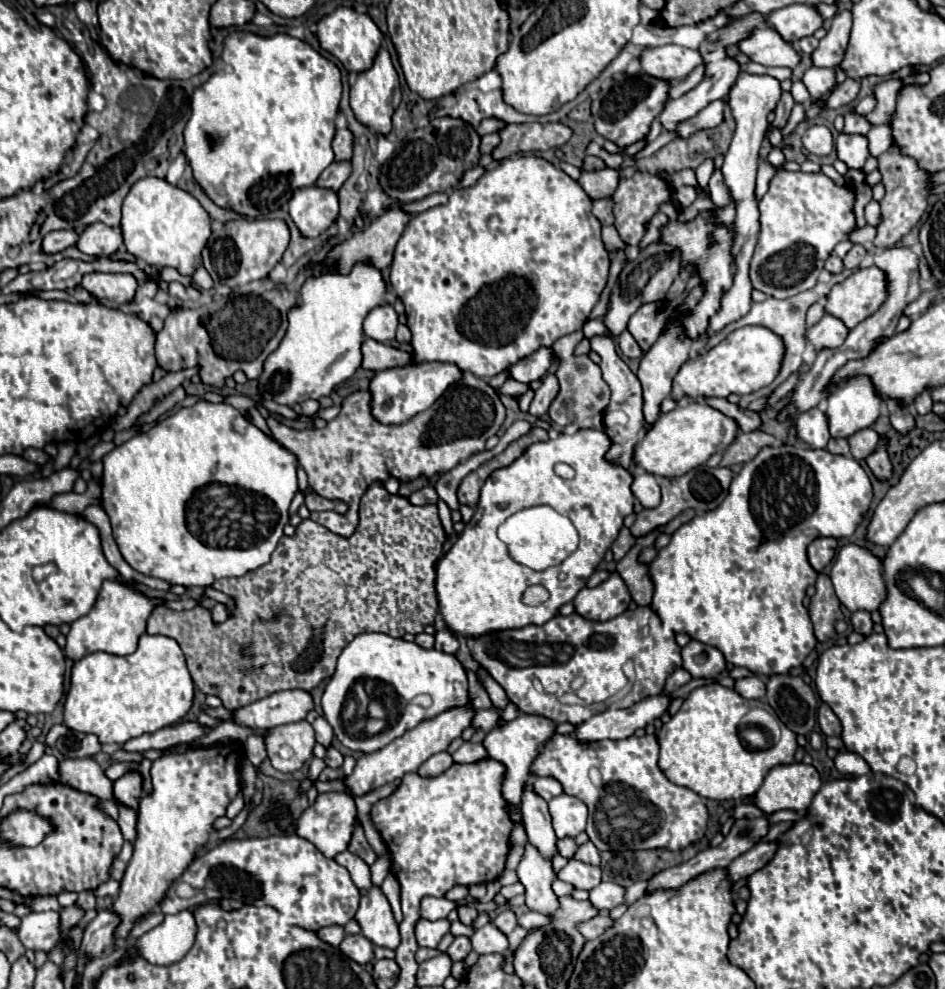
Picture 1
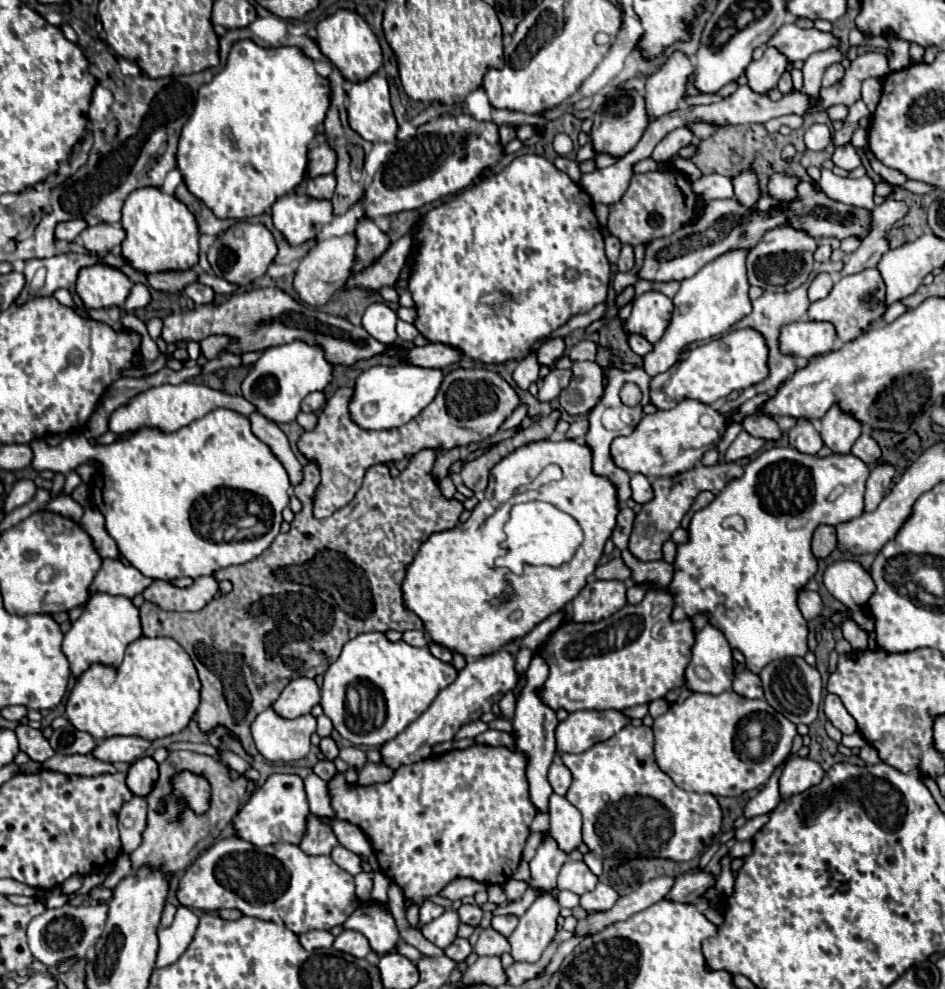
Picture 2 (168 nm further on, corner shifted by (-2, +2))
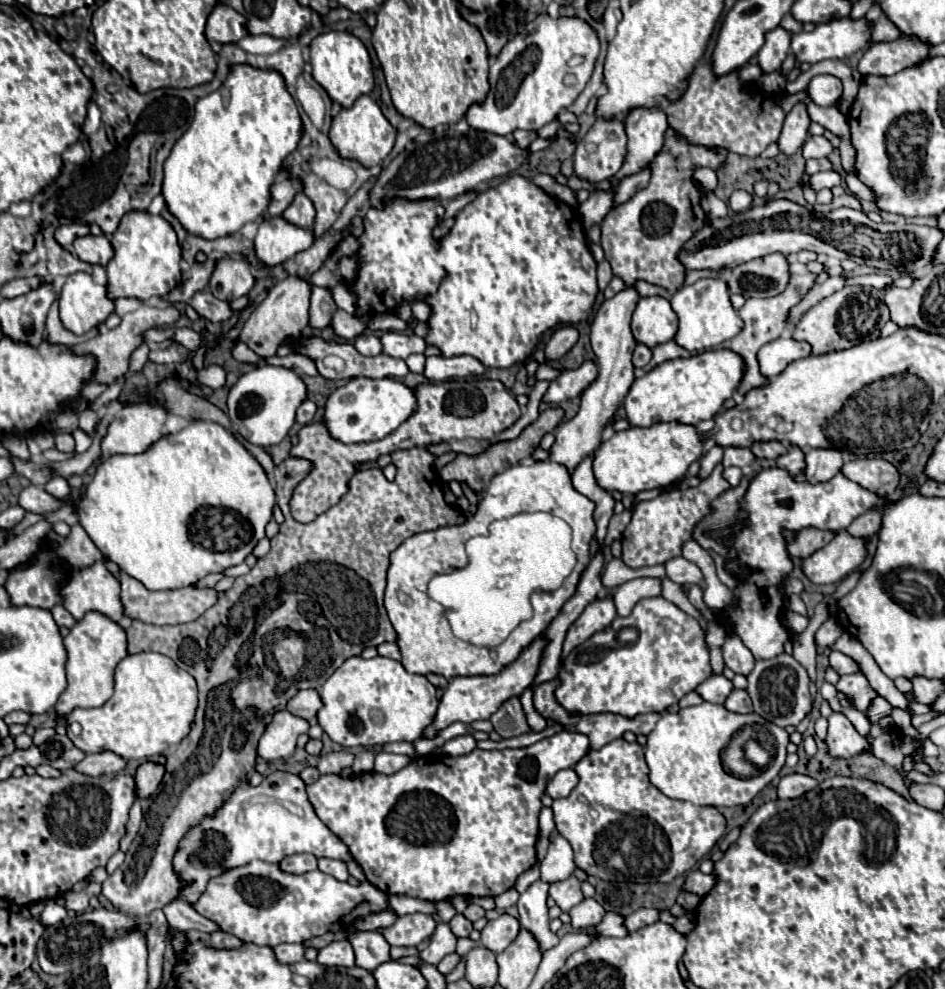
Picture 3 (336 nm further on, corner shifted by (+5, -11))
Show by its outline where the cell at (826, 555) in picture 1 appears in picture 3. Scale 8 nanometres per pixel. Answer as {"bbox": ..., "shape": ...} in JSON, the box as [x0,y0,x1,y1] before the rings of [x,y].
{"bbox":[785,529,833,559],"shape":[[[801,529],[797,535],[785,533],[787,541],[789,541],[789,553],[797,559],[805,559],[811,557],[817,549],[823,549],[833,537],[833,531],[821,531],[821,529]]]}

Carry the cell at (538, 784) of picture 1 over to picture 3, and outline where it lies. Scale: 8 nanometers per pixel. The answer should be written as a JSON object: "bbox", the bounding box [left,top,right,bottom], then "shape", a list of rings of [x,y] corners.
{"bbox":[547,769,579,799],"shape":[[[563,769],[563,771],[555,773],[555,777],[549,779],[547,793],[551,795],[551,799],[567,797],[571,793],[571,789],[577,785],[577,781],[579,781],[579,777],[575,775],[573,769]]]}

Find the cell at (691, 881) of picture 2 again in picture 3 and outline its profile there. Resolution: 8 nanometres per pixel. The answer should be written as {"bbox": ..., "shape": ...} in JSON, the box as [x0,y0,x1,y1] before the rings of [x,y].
{"bbox":[625,909,659,931],"shape":[[[639,909],[635,913],[631,913],[627,919],[625,919],[625,927],[629,931],[637,931],[645,925],[653,925],[659,921],[659,909]]]}

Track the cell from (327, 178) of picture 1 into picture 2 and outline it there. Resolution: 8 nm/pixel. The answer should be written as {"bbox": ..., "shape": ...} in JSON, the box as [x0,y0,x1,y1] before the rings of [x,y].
{"bbox":[306,174,336,200],"shape":[[[328,174],[328,176],[318,176],[318,178],[308,180],[306,192],[308,192],[310,198],[330,200],[332,194],[334,194],[334,188],[336,188],[336,178],[332,174]]]}

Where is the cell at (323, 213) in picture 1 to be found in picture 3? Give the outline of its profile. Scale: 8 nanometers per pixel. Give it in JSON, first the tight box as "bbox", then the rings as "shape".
{"bbox":[255,217,315,267],"shape":[[[283,217],[261,219],[259,233],[255,237],[255,253],[265,265],[275,267],[309,249],[313,241],[315,237],[311,229],[301,229]]]}

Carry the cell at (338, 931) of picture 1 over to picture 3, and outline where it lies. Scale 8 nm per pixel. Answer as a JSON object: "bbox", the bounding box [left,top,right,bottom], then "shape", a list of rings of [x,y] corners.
{"bbox":[275,945,305,963],"shape":[[[277,945],[275,957],[279,963],[299,963],[305,961],[305,947],[303,945]]]}

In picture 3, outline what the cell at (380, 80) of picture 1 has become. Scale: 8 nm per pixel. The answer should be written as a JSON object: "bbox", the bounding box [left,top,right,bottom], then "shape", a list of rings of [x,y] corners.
{"bbox":[329,95,395,167],"shape":[[[361,95],[349,109],[341,109],[341,113],[333,119],[329,137],[341,157],[355,159],[365,167],[375,167],[383,163],[383,159],[391,153],[395,143],[395,129],[385,119],[375,99],[371,99],[369,95]]]}

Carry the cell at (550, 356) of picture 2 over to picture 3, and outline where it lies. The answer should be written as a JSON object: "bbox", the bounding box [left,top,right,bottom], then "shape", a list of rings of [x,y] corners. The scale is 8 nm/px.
{"bbox":[545,327,577,361],"shape":[[[559,327],[553,331],[551,339],[545,345],[545,359],[547,361],[557,361],[561,359],[575,343],[577,343],[577,329],[575,327]]]}

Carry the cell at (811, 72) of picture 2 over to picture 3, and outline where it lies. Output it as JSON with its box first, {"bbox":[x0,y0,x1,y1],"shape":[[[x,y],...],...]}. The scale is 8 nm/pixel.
{"bbox":[777,101,811,155],"shape":[[[799,101],[785,117],[785,125],[783,125],[781,137],[777,141],[781,151],[791,155],[797,149],[801,149],[801,145],[805,143],[805,139],[809,135],[809,125],[811,125],[811,121],[809,121],[809,113],[807,113],[807,103]]]}

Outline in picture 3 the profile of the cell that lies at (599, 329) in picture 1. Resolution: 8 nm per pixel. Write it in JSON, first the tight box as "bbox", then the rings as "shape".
{"bbox":[631,297,677,349],"shape":[[[641,297],[637,303],[637,317],[631,321],[637,343],[649,349],[667,343],[677,333],[677,315],[665,297]]]}

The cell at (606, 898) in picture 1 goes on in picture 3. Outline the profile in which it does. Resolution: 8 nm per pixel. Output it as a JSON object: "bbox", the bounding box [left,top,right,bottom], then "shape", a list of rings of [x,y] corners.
{"bbox":[569,899,605,929],"shape":[[[583,899],[579,905],[575,905],[571,911],[569,911],[569,917],[571,917],[571,925],[575,929],[589,929],[589,927],[595,927],[601,923],[605,915],[605,909],[595,901],[595,899]]]}

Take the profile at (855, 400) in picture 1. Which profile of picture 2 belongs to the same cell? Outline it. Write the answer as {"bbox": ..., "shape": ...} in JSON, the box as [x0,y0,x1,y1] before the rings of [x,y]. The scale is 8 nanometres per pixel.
{"bbox":[820,406,860,454],"shape":[[[832,406],[820,420],[822,442],[834,454],[848,454],[852,444],[860,436],[860,428],[860,422],[848,416],[846,412],[840,412],[838,406]]]}

